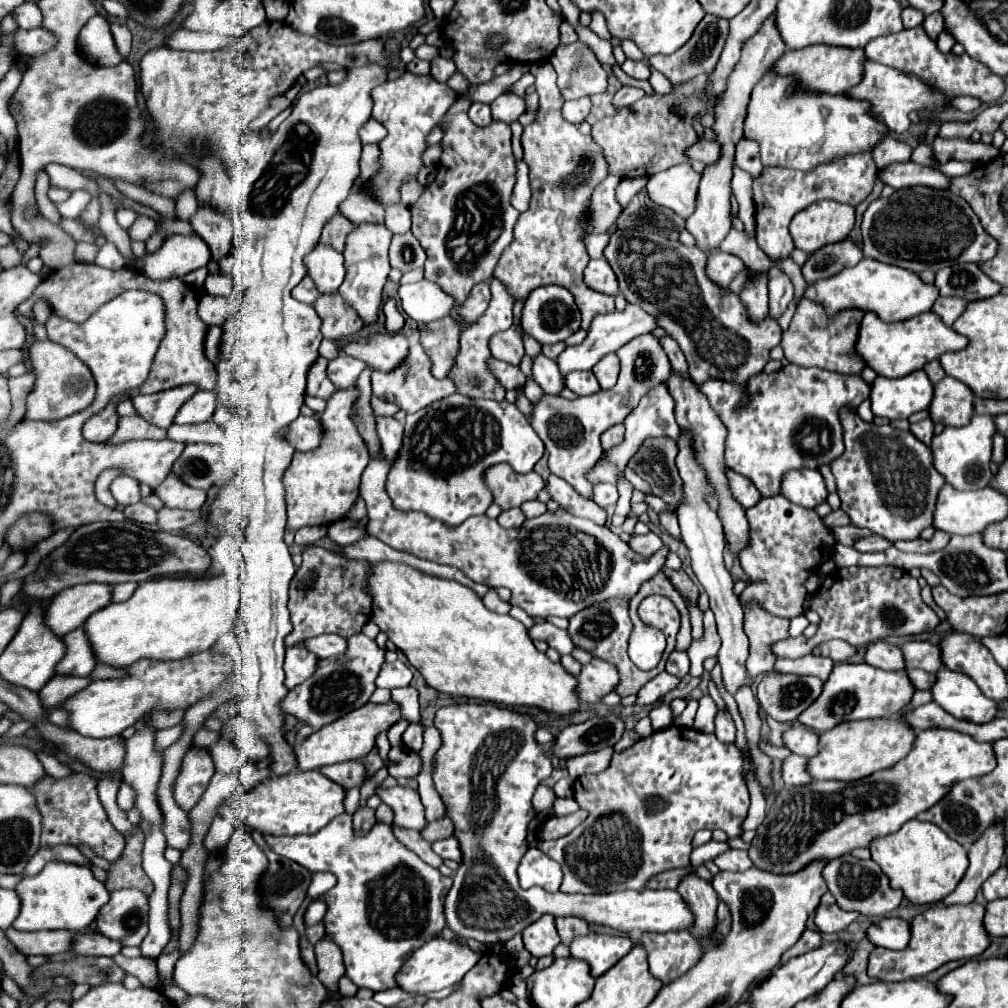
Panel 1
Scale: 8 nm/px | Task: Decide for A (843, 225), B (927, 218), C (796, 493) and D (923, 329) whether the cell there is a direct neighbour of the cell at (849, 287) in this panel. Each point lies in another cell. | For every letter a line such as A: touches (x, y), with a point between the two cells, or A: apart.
A: apart
B: touches (891, 264)
C: apart
D: touches (896, 321)

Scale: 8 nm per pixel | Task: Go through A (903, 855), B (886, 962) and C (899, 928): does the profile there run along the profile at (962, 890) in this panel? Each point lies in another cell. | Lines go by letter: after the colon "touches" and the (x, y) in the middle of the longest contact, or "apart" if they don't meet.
A: touches (960, 879)
B: touches (957, 904)
C: apart

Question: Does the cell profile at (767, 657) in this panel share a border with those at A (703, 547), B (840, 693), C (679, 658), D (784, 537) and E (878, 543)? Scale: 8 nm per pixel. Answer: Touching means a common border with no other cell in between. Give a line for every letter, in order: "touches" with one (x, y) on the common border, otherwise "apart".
A: touches (748, 644)
B: apart
C: apart
D: touches (767, 610)
E: apart

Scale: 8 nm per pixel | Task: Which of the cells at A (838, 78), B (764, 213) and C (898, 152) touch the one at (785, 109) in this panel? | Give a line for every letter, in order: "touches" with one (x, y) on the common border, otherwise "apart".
A: touches (819, 91)
B: touches (819, 164)
C: touches (879, 142)

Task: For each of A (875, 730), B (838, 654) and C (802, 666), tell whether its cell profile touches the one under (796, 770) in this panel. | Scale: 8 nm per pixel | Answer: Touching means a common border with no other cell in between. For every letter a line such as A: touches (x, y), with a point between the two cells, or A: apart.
A: touches (807, 771)
B: apart
C: apart

